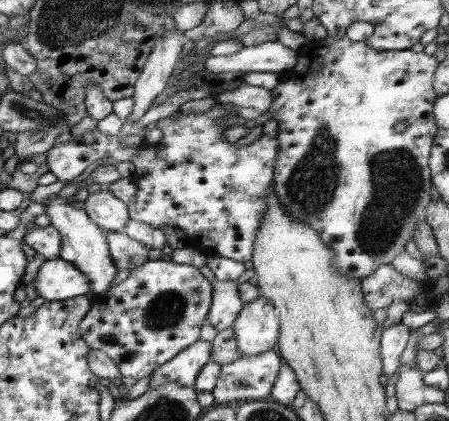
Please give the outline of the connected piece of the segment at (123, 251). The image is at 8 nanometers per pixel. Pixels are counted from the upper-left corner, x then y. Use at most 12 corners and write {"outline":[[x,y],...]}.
{"outline":[[111,232],[108,246],[117,270],[141,266],[149,249],[124,232]]}

